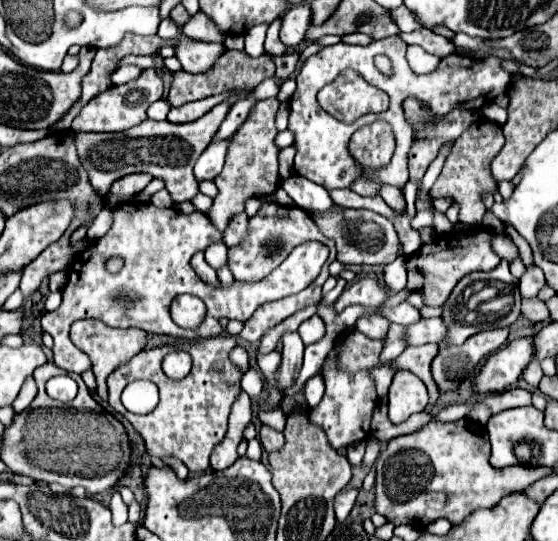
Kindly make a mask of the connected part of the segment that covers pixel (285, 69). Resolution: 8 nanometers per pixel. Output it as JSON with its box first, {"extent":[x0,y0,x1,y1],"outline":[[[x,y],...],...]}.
{"extent":[273,52,299,78],"outline":[[[289,52],[289,54],[283,54],[283,56],[273,56],[275,60],[275,66],[277,66],[277,74],[279,78],[285,78],[285,76],[291,76],[293,70],[295,70],[295,64],[299,60],[299,54],[297,52]]]}

